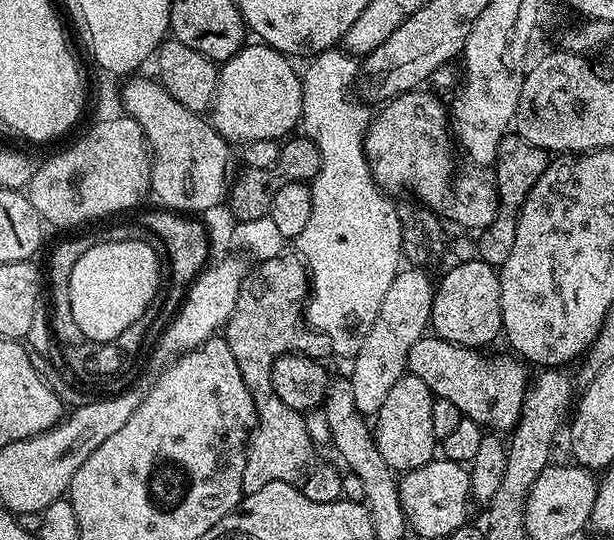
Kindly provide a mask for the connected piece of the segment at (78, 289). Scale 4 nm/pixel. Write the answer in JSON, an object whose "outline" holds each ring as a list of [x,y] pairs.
{"outline":[[[99,240],[74,265],[68,288],[82,337],[94,343],[114,343],[129,324],[150,310],[150,302],[160,293],[159,257],[146,242]]]}

